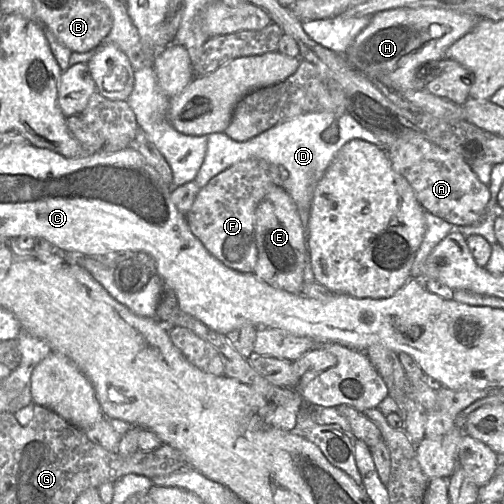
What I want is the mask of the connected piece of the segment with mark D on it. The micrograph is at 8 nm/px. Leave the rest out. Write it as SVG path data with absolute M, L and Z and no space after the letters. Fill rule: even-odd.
M319 111L301 114L284 120L246 141L235 141L224 132L211 133L207 135L205 157L194 181L202 188L226 168L250 158L260 158L269 163L281 165L288 172L283 189L295 202L300 221L305 228L316 184L341 147L352 139L369 142L385 152L388 149L371 131L362 127L347 112L337 114Z

